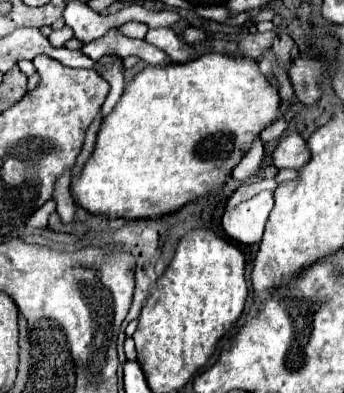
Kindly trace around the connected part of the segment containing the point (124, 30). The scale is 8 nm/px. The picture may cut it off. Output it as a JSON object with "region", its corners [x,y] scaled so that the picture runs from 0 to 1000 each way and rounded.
{"region":[[[378,53],[343,69],[349,89],[366,89],[378,99],[419,99],[419,89],[430,84],[430,64],[424,59],[401,59],[401,53]]]}

